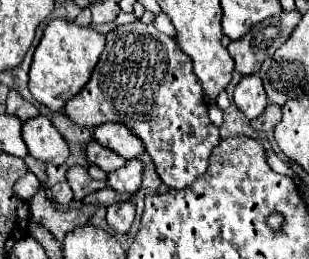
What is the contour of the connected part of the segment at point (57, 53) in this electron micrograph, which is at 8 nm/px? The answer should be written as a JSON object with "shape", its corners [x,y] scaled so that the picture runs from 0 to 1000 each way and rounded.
{"shape":[[[220,77],[155,85],[97,255],[91,340],[110,386],[142,402],[162,432],[194,432],[214,409],[214,394],[278,332],[330,193],[337,193],[337,131],[298,116],[291,100],[259,108]]]}

